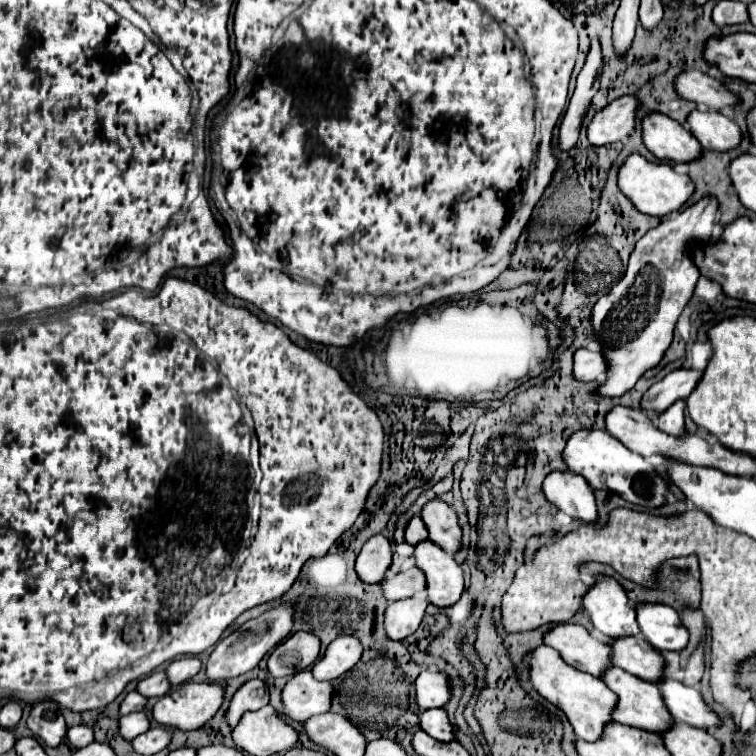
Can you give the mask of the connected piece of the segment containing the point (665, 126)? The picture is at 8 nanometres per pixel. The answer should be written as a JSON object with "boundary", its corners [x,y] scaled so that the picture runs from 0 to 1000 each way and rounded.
{"boundary":[[[861,149],[851,155],[851,189],[872,210],[914,213],[930,202],[925,187],[893,157],[877,149]]]}

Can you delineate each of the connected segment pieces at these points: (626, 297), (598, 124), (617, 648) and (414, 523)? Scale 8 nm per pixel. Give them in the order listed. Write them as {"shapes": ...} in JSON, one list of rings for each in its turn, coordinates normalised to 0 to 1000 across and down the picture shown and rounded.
{"shapes":[[[[933,258],[919,271],[890,279],[882,292],[856,306],[840,324],[829,358],[782,409],[784,438],[800,438],[798,472],[803,480],[800,504],[787,515],[787,522],[819,525],[829,520],[848,493],[866,485],[880,462],[888,456],[893,427],[917,390],[919,374],[927,366],[925,356],[909,337],[909,321],[935,319],[946,300],[951,266],[946,258]]],[[[837,126],[816,128],[795,147],[790,147],[776,168],[776,184],[782,192],[806,192],[827,184],[837,173],[843,134]]],[[[851,840],[811,845],[808,874],[811,880],[856,901],[872,901],[877,896],[877,872],[869,858],[851,845]]],[[[546,681],[536,694],[536,716],[549,721],[549,718],[557,718],[560,713],[565,713],[565,700],[562,700],[557,684]]]]}

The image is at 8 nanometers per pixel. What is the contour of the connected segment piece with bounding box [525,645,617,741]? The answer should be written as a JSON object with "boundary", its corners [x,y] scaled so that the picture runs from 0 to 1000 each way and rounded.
{"boundary":[[[710,856],[694,866],[694,877],[700,882],[700,898],[705,911],[724,925],[729,933],[742,938],[753,956],[758,959],[758,967],[766,978],[787,980],[795,972],[798,956],[808,954],[808,938],[816,930],[816,919],[808,917],[808,911],[790,896],[776,893],[774,888],[766,888],[755,880],[750,880],[734,858],[729,856]]]}

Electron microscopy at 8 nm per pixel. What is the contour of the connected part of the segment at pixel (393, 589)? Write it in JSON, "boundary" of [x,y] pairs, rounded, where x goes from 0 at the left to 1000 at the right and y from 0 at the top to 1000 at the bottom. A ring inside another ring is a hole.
{"boundary":[[[546,750],[546,753],[525,758],[520,766],[507,766],[501,776],[512,795],[528,795],[528,792],[538,792],[560,782],[562,766],[560,766],[560,758]]]}

